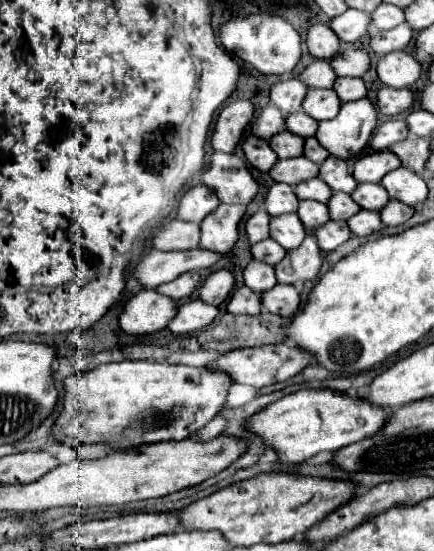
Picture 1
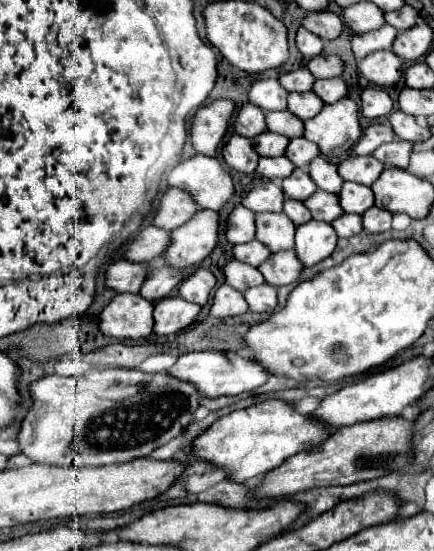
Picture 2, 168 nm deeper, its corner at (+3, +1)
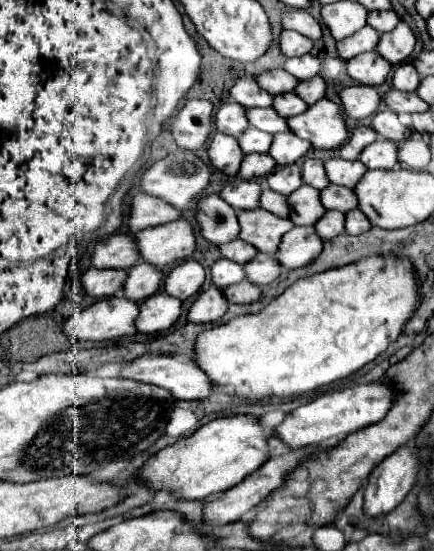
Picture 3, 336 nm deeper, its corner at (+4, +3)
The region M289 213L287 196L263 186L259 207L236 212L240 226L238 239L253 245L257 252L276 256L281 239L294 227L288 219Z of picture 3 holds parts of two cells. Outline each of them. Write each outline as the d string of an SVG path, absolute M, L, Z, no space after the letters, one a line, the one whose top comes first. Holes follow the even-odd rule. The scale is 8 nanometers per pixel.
M263 186L260 197L260 206L277 217L288 218L290 209L287 196L274 192L272 189Z
M261 206L255 209L236 212L240 226L238 239L246 241L257 248L257 252L274 257L277 254L281 239L293 229L291 219L277 217Z

